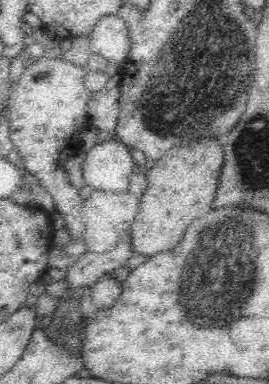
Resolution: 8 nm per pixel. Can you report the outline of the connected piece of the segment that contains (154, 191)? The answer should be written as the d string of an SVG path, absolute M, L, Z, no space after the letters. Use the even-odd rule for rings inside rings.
M208 138L169 148L162 158L147 166L147 186L138 198L138 216L127 232L134 254L152 258L178 247L188 226L196 218L204 218L210 210L222 164L224 152L220 142Z

